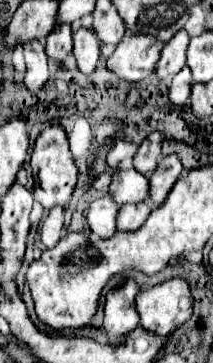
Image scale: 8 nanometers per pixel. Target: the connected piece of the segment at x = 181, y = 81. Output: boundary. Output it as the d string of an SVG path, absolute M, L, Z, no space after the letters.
M187 66L181 68L181 72L177 72L171 80L171 88L169 88L169 98L173 104L185 104L191 96L191 70L187 70Z

